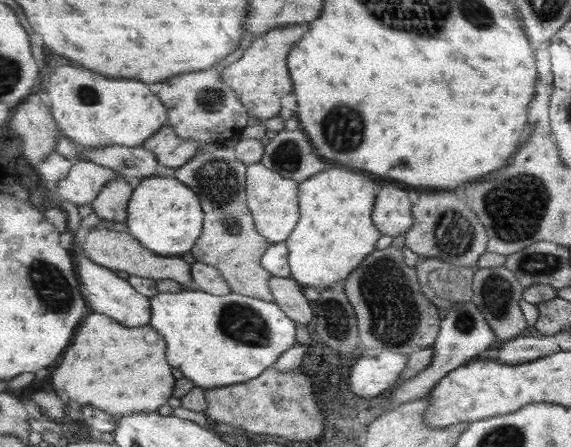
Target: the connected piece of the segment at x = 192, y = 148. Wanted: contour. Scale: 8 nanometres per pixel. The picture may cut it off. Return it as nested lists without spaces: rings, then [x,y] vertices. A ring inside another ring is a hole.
[[[166,124],[143,145],[152,151],[164,166],[179,169],[199,154],[198,141],[182,138],[173,126]]]

